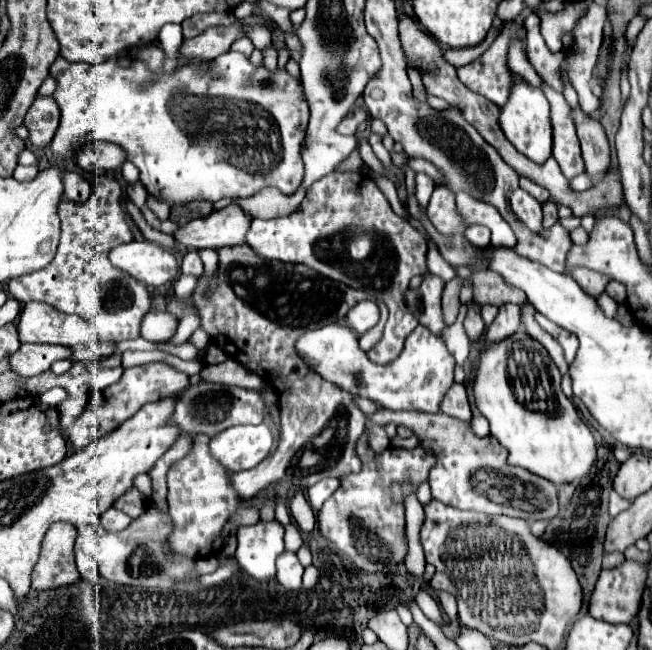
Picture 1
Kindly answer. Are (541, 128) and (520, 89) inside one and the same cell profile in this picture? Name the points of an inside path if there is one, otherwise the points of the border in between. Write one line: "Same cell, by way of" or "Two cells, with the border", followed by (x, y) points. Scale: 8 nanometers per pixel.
Same cell, by way of (543, 122)

